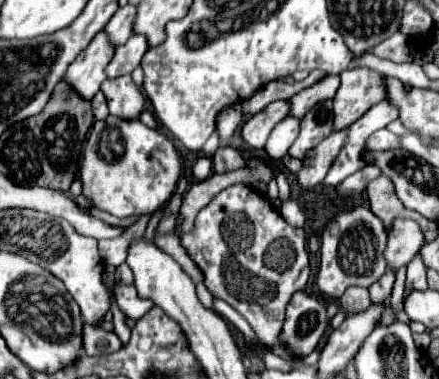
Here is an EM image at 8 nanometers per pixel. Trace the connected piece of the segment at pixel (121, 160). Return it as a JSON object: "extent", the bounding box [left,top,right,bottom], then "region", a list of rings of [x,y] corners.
{"extent":[78,114,182,218],"region":[[[112,114],[106,116],[106,120],[96,120],[92,124],[90,140],[86,142],[84,158],[78,166],[82,196],[88,198],[94,208],[106,210],[118,218],[152,216],[168,204],[180,176],[182,158],[170,138],[144,126],[138,118],[126,120]]]}

